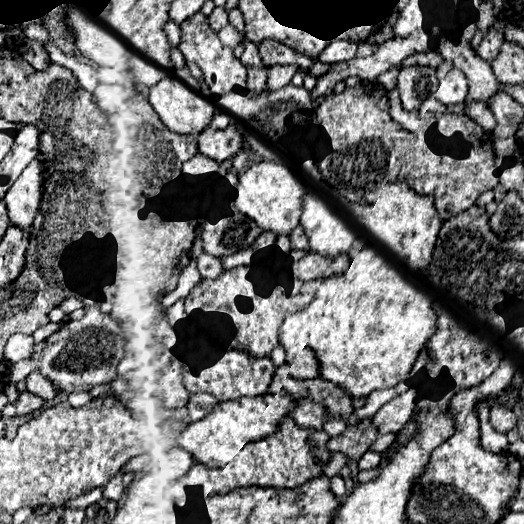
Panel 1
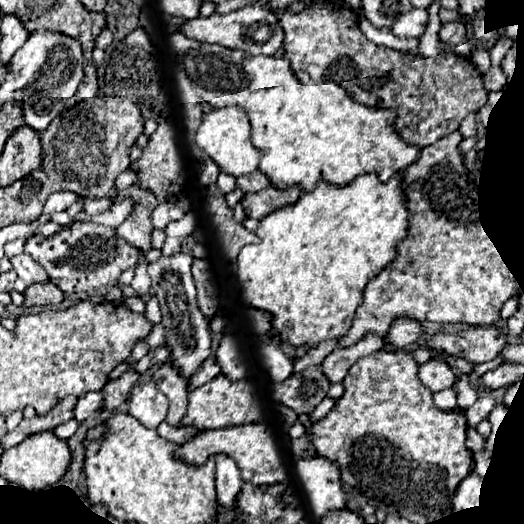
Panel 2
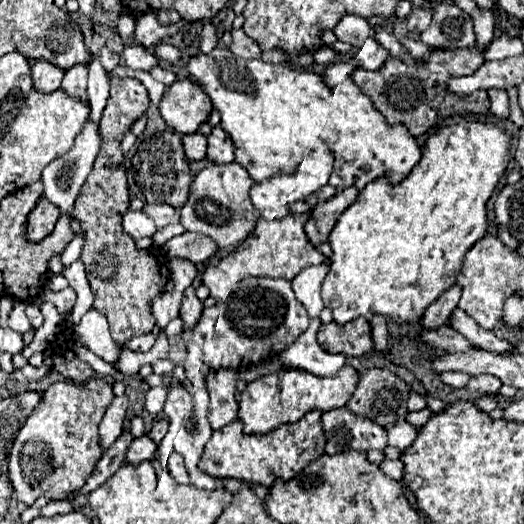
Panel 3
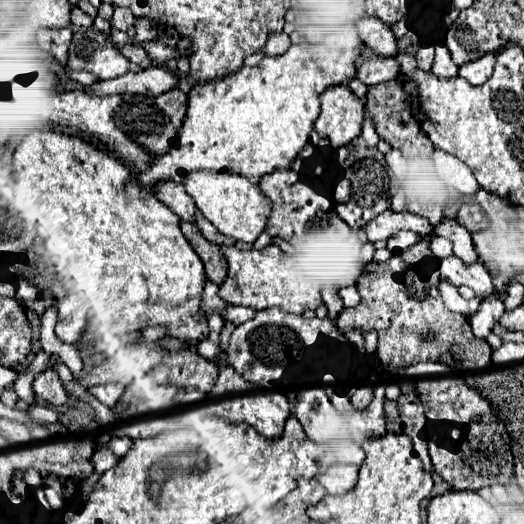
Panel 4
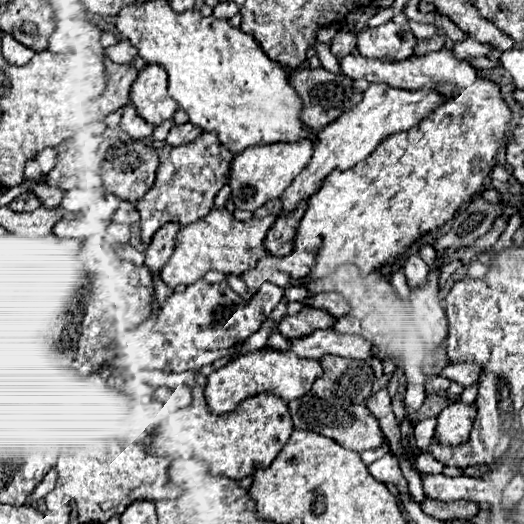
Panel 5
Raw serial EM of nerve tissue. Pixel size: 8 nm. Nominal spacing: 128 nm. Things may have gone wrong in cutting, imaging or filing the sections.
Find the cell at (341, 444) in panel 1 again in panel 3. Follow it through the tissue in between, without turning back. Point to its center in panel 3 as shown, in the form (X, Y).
(382, 397)

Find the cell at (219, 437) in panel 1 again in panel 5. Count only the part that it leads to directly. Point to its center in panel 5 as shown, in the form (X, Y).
(288, 377)

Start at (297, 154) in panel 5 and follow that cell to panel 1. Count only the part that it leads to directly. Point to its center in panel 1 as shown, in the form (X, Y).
(269, 192)

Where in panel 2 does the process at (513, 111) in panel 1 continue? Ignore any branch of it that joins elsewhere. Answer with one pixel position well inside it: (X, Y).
(454, 32)

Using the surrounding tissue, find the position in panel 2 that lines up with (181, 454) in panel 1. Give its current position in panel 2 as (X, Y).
(202, 365)

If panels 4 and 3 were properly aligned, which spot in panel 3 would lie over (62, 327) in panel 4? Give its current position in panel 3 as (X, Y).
(462, 314)

